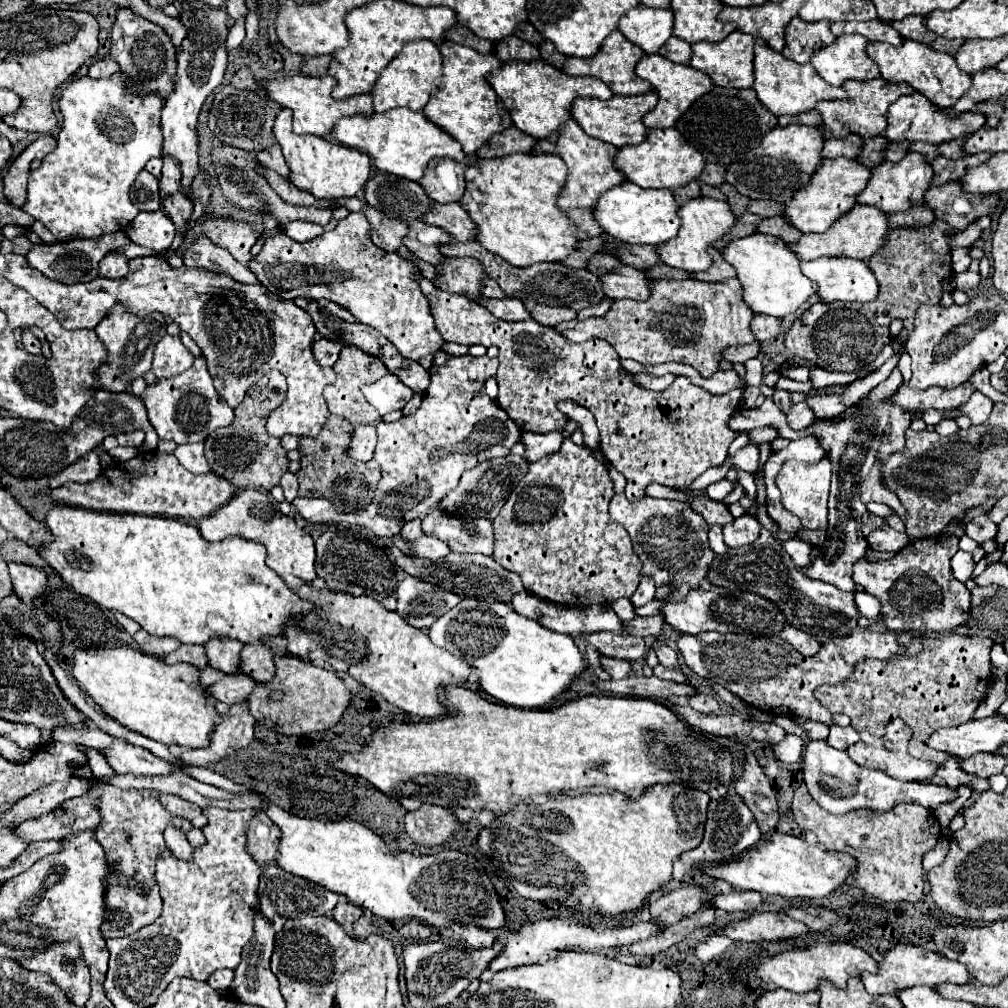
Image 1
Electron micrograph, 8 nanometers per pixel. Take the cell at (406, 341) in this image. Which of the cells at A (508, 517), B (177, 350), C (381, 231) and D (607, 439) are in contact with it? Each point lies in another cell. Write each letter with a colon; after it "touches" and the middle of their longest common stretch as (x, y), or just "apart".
A: apart
B: apart
C: touches (372, 238)
D: touches (433, 318)

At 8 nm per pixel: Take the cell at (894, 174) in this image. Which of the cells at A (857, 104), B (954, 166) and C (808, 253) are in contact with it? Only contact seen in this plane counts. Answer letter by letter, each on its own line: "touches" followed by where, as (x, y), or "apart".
A: apart
B: touches (933, 173)
C: touches (874, 206)

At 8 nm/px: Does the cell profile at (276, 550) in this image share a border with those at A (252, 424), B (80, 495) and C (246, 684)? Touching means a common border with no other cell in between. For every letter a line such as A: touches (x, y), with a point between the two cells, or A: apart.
A: touches (254, 488)
B: touches (218, 508)
C: apart

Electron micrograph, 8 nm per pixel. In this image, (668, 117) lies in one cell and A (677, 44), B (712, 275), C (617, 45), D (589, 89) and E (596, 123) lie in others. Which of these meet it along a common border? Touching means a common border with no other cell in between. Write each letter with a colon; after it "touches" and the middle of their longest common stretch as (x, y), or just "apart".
A: touches (672, 60)
B: apart
C: touches (641, 77)
D: apart
E: touches (651, 109)

